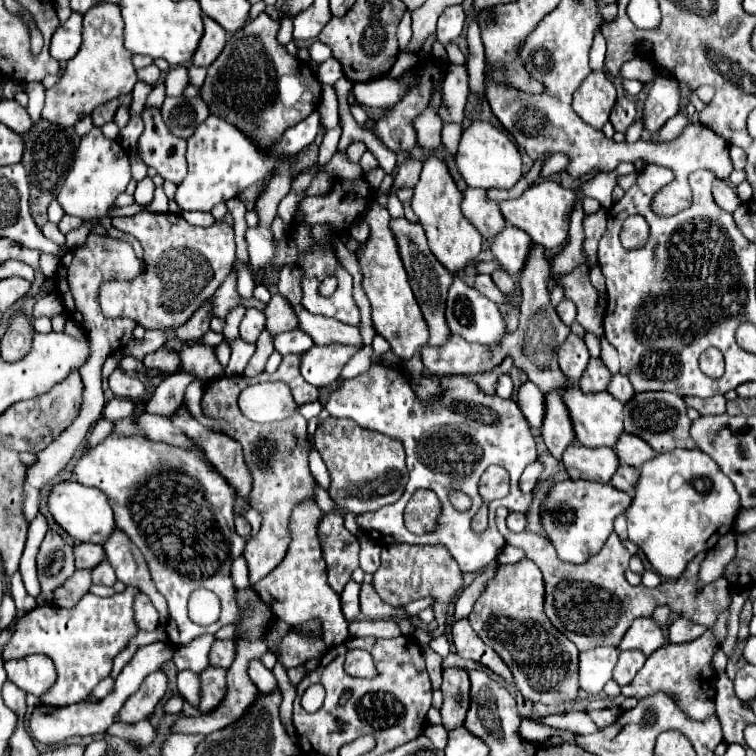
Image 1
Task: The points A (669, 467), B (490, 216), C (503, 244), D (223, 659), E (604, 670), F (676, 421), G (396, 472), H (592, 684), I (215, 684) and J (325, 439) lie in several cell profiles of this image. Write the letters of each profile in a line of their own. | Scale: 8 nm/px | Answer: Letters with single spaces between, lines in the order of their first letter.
A
B
C
D
E H
F
G J
I

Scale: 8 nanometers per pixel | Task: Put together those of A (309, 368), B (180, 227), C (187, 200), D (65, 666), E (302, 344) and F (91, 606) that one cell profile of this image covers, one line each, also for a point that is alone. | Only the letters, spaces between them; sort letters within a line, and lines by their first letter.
A
B
C
D F
E

